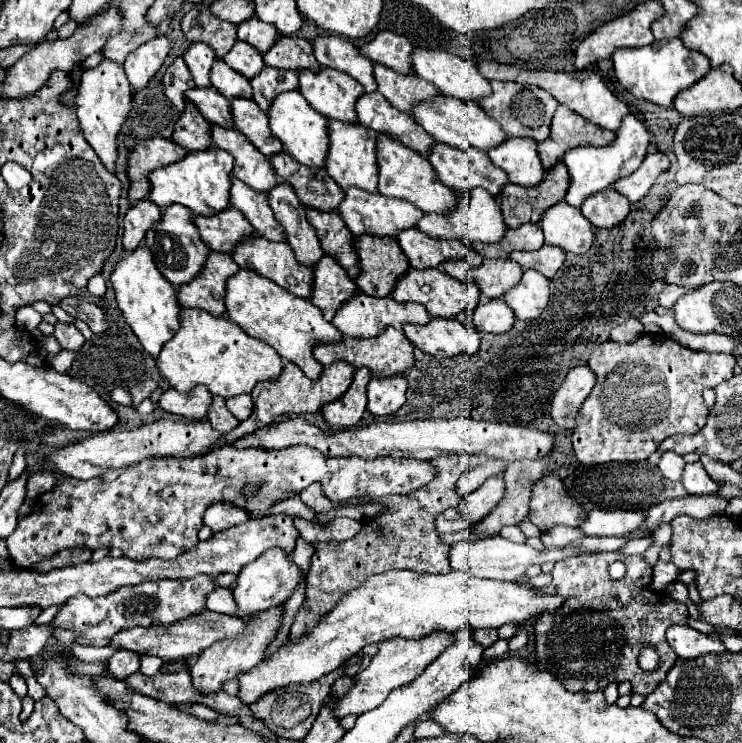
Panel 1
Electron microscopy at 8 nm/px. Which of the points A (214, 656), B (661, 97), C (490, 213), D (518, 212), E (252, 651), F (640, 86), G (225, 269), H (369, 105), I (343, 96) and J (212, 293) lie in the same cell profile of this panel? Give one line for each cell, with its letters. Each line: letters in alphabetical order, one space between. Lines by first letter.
A E
B F
C
D
G J
H
I

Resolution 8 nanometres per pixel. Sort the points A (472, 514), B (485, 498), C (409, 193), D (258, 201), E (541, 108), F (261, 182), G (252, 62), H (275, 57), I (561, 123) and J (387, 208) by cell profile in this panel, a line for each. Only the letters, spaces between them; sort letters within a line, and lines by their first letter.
A B
C
D
E
F
G
H
I
J

